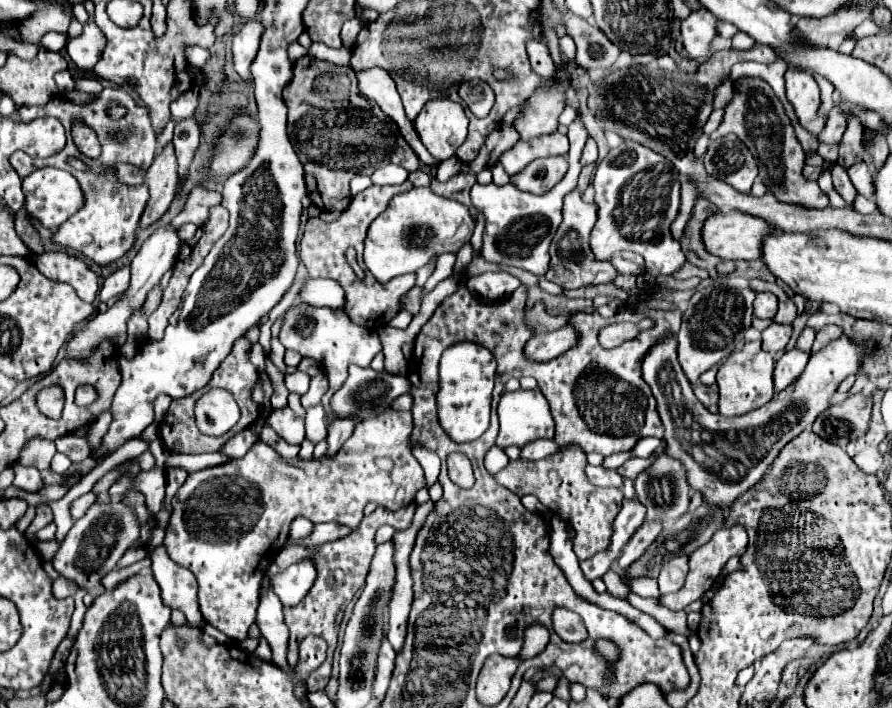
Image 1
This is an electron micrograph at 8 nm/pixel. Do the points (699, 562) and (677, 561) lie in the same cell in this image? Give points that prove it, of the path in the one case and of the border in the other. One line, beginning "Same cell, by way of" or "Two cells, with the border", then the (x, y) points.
Two cells, with the border (661, 595), (676, 593), (682, 589), (686, 576), (689, 572), (689, 555)

